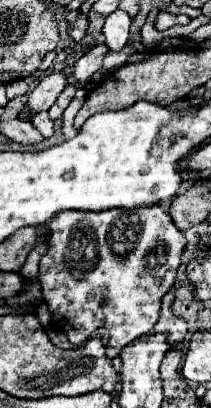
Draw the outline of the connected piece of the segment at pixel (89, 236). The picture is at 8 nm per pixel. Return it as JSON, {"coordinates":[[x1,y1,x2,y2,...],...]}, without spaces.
{"coordinates":[[161,205,135,207,131,211,61,211,47,223,49,249,41,257,39,281,43,287,43,301,53,313,53,325,67,333,75,345,85,343,93,331,107,329,107,357,119,357,123,347,131,345,141,335,149,333,159,319,161,297,173,287,181,253,187,245,185,235,171,223,169,213]]}

